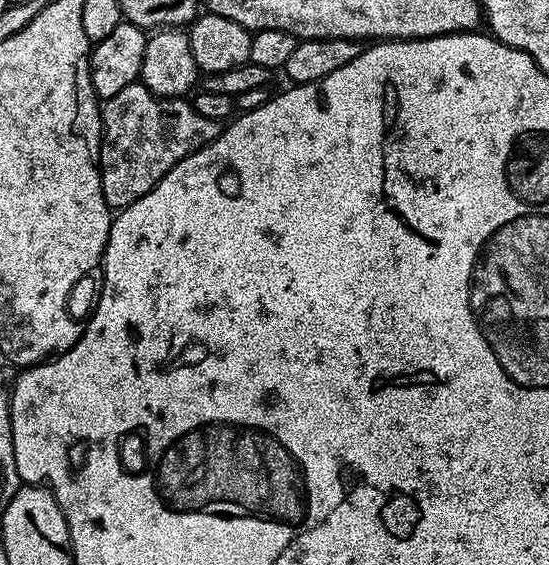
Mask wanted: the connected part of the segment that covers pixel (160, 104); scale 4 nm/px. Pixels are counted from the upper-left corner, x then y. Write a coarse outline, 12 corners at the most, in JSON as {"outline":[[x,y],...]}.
{"outline":[[137,81],[102,103],[109,207],[150,193],[220,136],[187,98]]}

